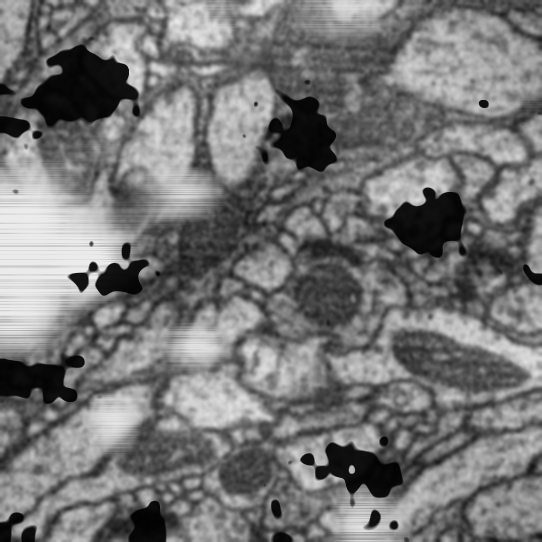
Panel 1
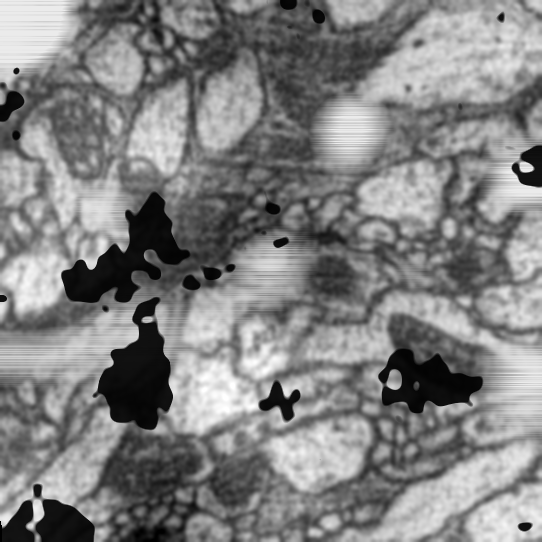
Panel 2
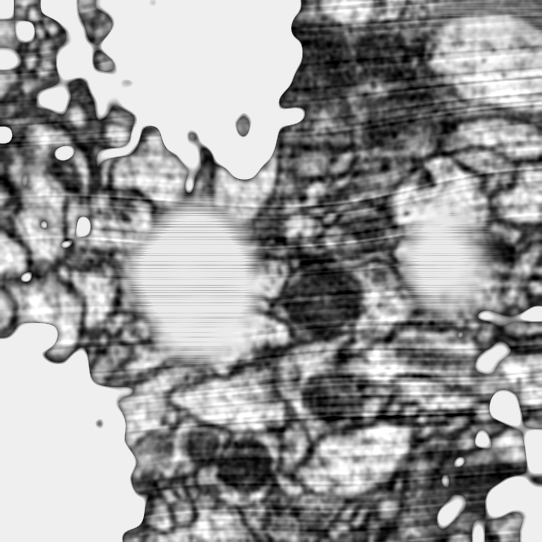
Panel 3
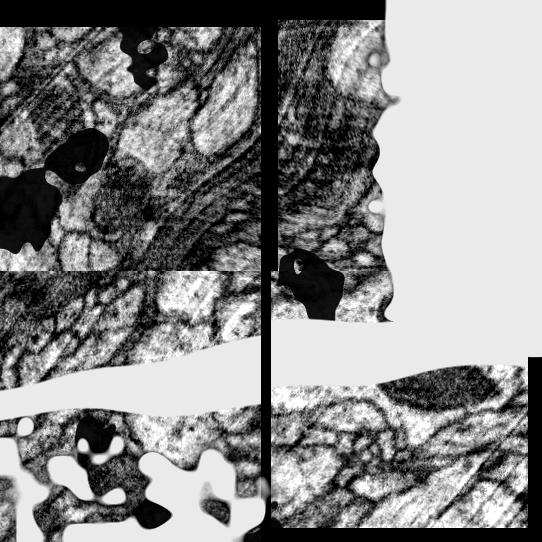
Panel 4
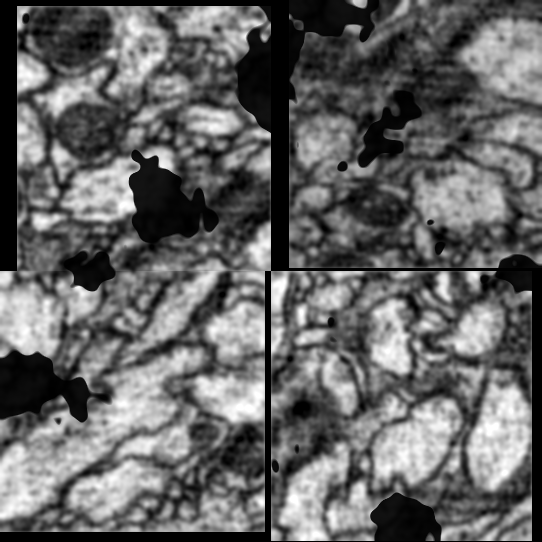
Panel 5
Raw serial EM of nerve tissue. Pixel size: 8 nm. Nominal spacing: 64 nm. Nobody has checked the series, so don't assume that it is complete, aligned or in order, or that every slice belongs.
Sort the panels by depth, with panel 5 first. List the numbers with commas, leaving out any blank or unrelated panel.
5, 3, 1, 2, 4

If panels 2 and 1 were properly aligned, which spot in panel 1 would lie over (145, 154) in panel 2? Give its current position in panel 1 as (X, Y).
(146, 157)

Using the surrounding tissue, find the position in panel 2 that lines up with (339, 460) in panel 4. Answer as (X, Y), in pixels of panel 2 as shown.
(363, 432)

